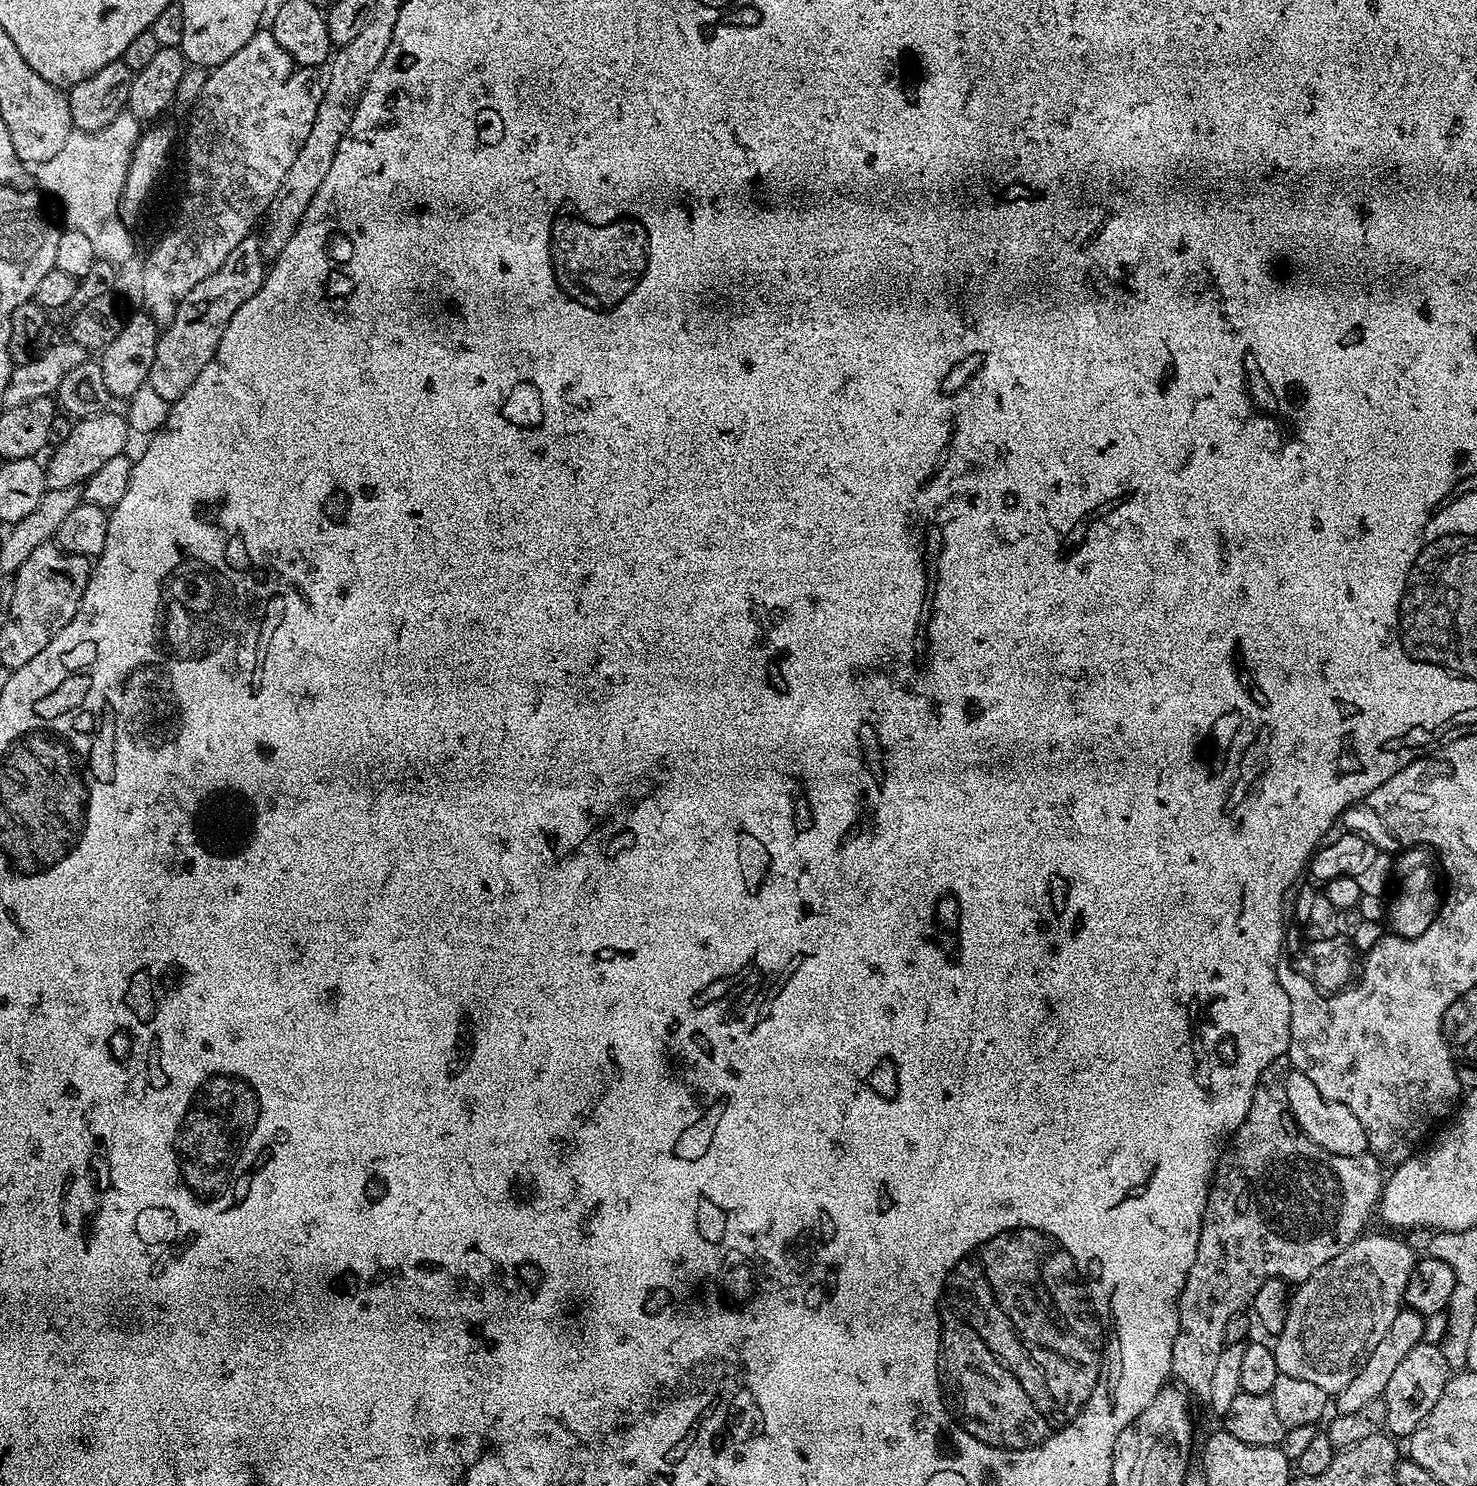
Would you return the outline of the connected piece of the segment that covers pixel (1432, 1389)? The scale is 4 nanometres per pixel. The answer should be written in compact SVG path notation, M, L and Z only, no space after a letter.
M1421 1342L1414 1345L1406 1354L1406 1358L1398 1362L1398 1367L1394 1369L1394 1375L1390 1377L1390 1382L1384 1391L1382 1399L1386 1406L1386 1428L1393 1437L1411 1437L1417 1426L1426 1418L1426 1414L1434 1410L1434 1402L1442 1398L1442 1390L1448 1381L1450 1369L1440 1344L1428 1343Z

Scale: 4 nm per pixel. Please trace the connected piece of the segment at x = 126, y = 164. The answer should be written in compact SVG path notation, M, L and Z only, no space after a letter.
M122 111L109 126L102 130L88 132L80 129L73 129L72 134L66 140L66 145L58 150L49 162L42 163L37 167L38 185L46 194L52 194L59 201L61 209L65 208L84 208L92 220L100 220L108 208L121 209L126 176L129 173L130 162L133 158L133 152L136 149L137 142L142 135L141 121L136 120L130 111Z

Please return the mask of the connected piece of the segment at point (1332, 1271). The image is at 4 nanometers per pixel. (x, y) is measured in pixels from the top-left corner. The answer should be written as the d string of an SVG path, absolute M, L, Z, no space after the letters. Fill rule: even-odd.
M1360 1235L1291 1293L1286 1324L1272 1348L1280 1375L1314 1382L1329 1394L1341 1392L1390 1330L1418 1256L1396 1236L1368 1235Z

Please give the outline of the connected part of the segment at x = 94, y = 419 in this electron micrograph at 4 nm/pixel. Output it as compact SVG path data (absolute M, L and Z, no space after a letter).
M105 410L97 416L91 416L85 420L76 420L73 423L70 435L66 442L55 445L51 449L52 457L46 460L46 475L48 487L54 493L60 492L63 488L72 488L83 485L85 480L90 479L94 474L98 474L98 469L110 462L110 458L125 455L130 437L130 429L127 419L120 416L113 410Z

